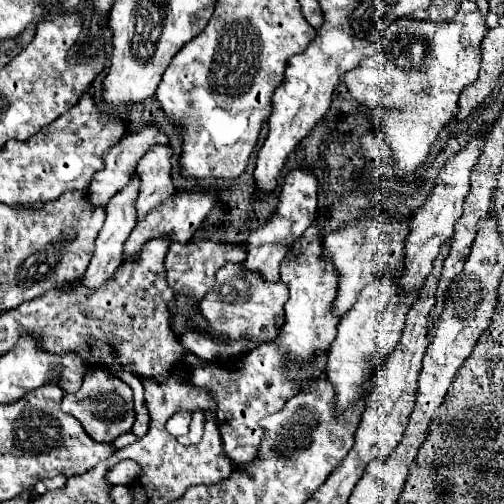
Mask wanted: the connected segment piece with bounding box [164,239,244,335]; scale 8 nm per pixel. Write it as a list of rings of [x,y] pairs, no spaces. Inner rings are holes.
[[[192,239],[184,245],[172,245],[168,249],[168,255],[166,255],[166,261],[164,261],[164,267],[168,271],[168,283],[172,285],[174,289],[174,297],[178,301],[178,305],[182,307],[182,313],[178,317],[172,319],[172,329],[182,335],[184,331],[188,331],[186,323],[190,319],[190,313],[188,313],[188,297],[196,297],[198,301],[212,289],[214,285],[214,275],[220,267],[224,267],[224,263],[238,263],[238,261],[244,261],[244,249],[236,243],[224,243],[224,241],[214,241],[214,239]]]

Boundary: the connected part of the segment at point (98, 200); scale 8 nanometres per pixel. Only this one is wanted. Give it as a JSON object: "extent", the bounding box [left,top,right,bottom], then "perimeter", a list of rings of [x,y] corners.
{"extent":[88,123,170,207],"perimeter":[[[144,123],[140,129],[136,131],[128,131],[112,149],[108,149],[104,153],[104,169],[100,173],[96,173],[96,177],[92,179],[92,185],[90,185],[90,193],[88,197],[92,199],[92,203],[98,207],[98,205],[106,205],[126,183],[128,179],[132,177],[132,169],[136,169],[136,163],[144,157],[144,153],[158,145],[158,143],[168,143],[170,137],[166,131],[160,131],[160,127],[156,125],[150,125],[150,123]]]}

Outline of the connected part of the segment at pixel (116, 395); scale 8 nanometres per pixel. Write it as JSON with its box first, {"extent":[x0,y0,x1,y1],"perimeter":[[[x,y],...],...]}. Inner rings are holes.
{"extent":[62,369,134,443],"perimeter":[[[88,369],[80,391],[66,393],[62,399],[62,411],[80,421],[82,429],[100,443],[112,443],[118,435],[124,435],[134,425],[134,407],[132,407],[132,389],[114,377],[106,369]],[[92,405],[92,409],[88,409]]]}

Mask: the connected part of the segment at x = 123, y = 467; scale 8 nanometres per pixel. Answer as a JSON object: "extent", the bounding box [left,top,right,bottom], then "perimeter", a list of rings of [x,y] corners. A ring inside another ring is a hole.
{"extent":[108,461,140,485],"perimeter":[[[122,461],[112,471],[108,471],[108,481],[112,485],[130,485],[136,479],[138,471],[140,467],[136,465],[136,461]]]}

